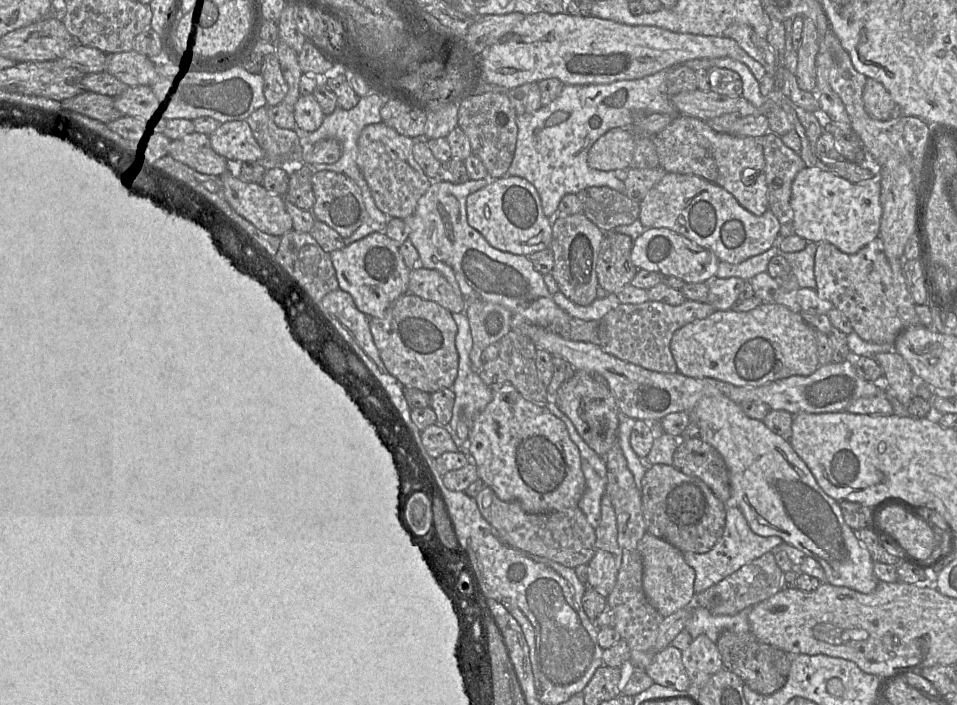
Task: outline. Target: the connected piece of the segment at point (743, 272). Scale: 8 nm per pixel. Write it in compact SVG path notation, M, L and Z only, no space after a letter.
M777 246L771 247L766 252L751 257L739 264L730 264L727 262L719 262L716 278L737 277L744 281L751 280L754 276L761 272L766 272L769 261L776 255L781 253Z

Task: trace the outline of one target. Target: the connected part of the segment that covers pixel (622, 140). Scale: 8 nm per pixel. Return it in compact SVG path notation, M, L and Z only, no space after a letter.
M612 128L590 148L589 167L601 171L629 169L635 147L635 137L630 130Z

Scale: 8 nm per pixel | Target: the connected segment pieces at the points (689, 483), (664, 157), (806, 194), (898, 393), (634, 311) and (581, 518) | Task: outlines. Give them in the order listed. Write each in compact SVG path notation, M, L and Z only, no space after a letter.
M673 465L647 466L642 478L641 499L646 531L667 541L682 553L706 553L712 549L724 532L727 505L720 501L699 478L686 475Z
M678 115L652 137L659 166L666 173L693 175L728 191L737 202L755 216L768 208L763 147L754 137L716 132L706 121L688 115Z
M803 168L796 175L791 189L790 204L793 210L794 234L808 243L829 242L845 254L855 254L878 237L882 208L880 204L880 184L876 175L873 179L851 183L819 168Z
M895 350L878 353L874 360L884 370L884 393L894 395L901 403L908 405L916 396L918 376L910 365Z
M650 300L641 304L621 303L599 321L598 343L604 352L623 361L656 372L676 373L678 368L670 351L673 334L683 326L715 312L715 308L708 303L689 300L677 306Z
M488 486L484 487L475 500L483 518L517 551L527 551L573 569L582 564L587 565L594 556L596 532L578 507L558 512L529 514L516 502L500 500Z

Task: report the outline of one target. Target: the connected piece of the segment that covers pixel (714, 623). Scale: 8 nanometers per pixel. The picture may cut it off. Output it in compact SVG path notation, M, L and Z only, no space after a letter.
M690 605L691 616L686 623L685 631L692 638L699 635L706 635L713 642L716 642L720 633L730 630L737 633L750 633L748 616L752 607L748 607L735 615L712 615L700 606Z

